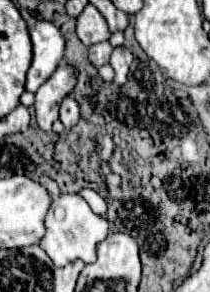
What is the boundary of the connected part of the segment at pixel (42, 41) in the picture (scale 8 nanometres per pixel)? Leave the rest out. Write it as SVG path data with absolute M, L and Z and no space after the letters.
M47 20L37 22L31 30L31 44L33 44L33 62L27 72L27 92L37 92L37 88L57 70L63 60L65 40L59 28Z

